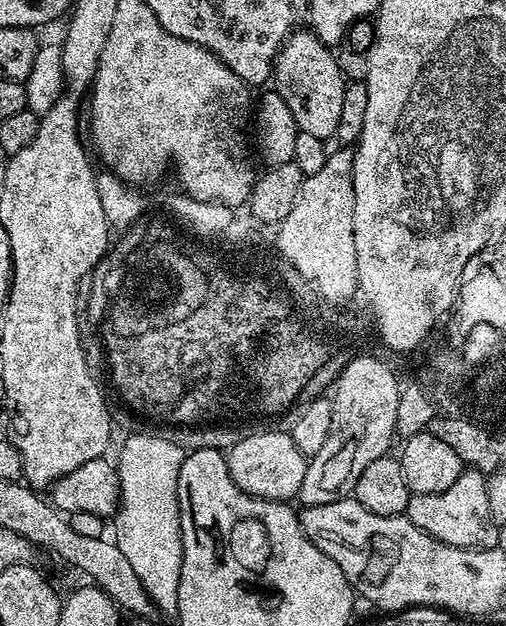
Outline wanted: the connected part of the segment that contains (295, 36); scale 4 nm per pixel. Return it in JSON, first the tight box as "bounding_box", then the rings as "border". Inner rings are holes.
{"bounding_box":[270,28,346,140],"border":[[[300,28],[289,34],[276,51],[270,78],[273,83],[276,81],[274,90],[290,108],[299,132],[310,132],[310,136],[325,140],[335,135],[338,116],[342,112],[342,92],[346,79],[336,63],[335,53],[324,45],[316,33]]]}

